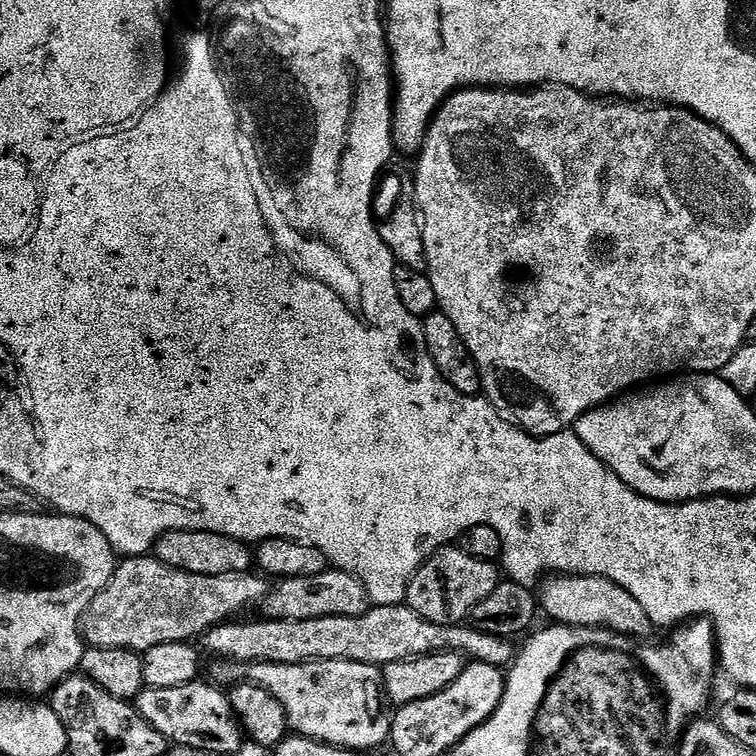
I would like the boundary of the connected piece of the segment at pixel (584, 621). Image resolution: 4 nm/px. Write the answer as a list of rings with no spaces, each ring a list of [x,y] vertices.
[[[553,575],[543,581],[544,589],[539,589],[538,604],[549,616],[549,621],[569,628],[608,628],[623,636],[648,638],[654,632],[652,619],[634,599],[634,594],[622,590],[614,582],[601,576]]]

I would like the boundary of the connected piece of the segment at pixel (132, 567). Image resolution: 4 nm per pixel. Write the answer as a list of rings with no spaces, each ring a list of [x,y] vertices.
[[[152,554],[121,559],[108,585],[94,598],[94,602],[90,602],[82,621],[82,635],[93,648],[125,648],[141,654],[149,652],[154,646],[162,646],[162,642],[195,641],[214,625],[239,617],[236,616],[239,612],[244,612],[255,604],[256,607],[263,605],[270,591],[269,581],[263,575],[252,575],[190,574],[166,566]]]

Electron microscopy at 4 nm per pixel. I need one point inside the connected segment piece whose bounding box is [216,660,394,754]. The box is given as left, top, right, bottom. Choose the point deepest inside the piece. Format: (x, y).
(341, 702)

